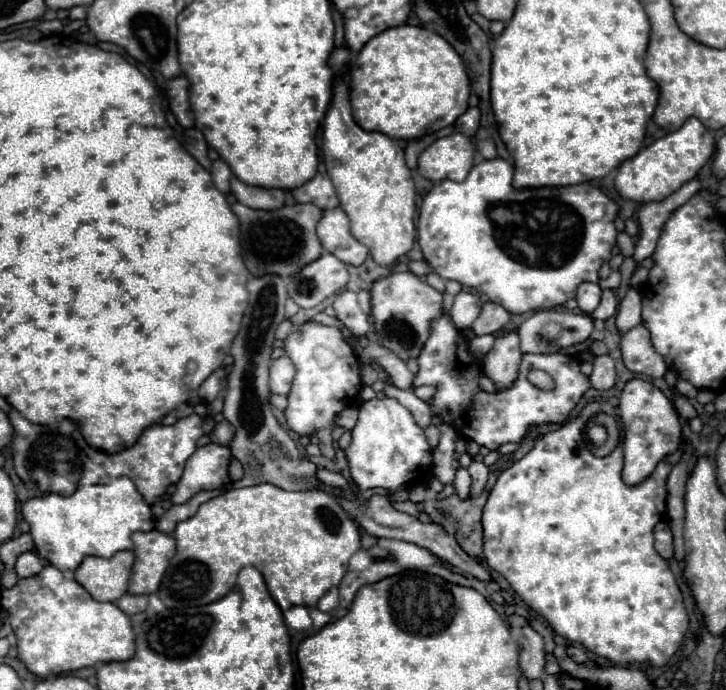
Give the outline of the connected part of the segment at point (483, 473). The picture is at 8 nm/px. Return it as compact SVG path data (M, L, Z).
M472 462L470 466L468 466L468 472L470 472L470 476L472 476L472 496L476 496L476 494L480 494L482 490L484 490L484 484L486 484L486 480L488 480L488 468L486 468L486 464L484 462Z

